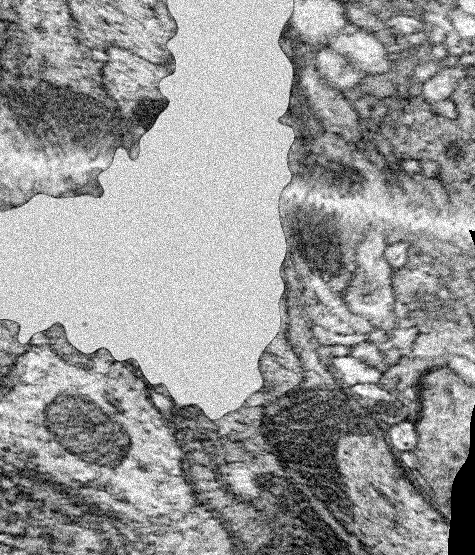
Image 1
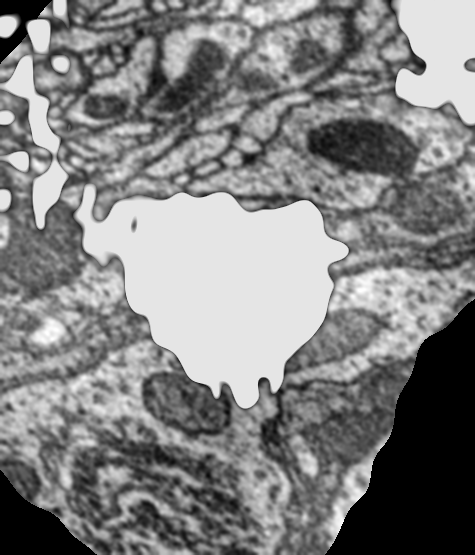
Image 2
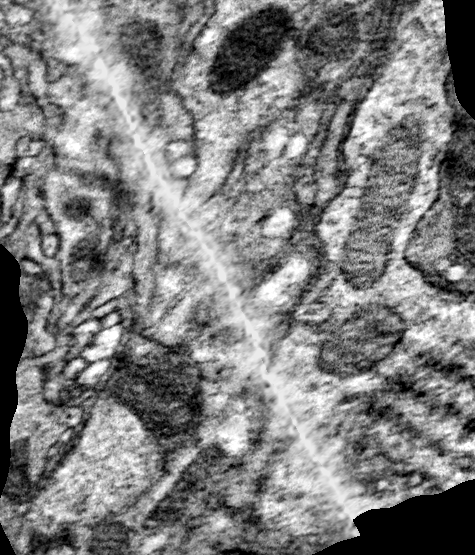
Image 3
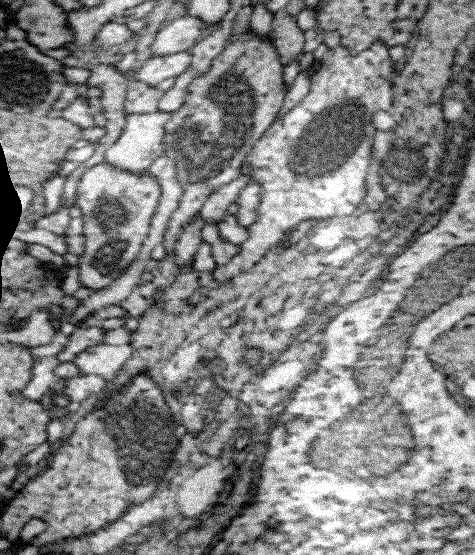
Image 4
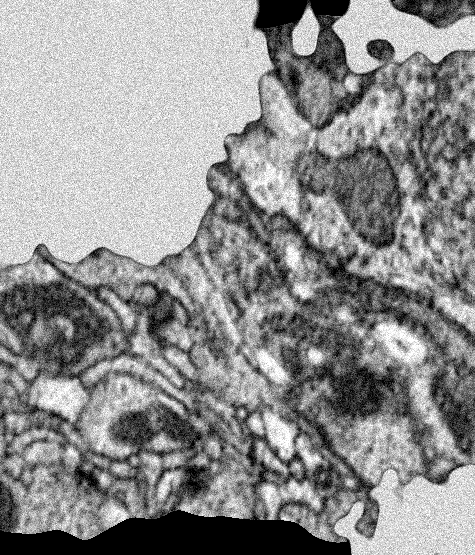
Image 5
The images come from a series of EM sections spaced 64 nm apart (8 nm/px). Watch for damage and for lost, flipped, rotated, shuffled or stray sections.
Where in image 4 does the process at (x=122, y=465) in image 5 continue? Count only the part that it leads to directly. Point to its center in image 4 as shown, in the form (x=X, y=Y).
(x=57, y=224)

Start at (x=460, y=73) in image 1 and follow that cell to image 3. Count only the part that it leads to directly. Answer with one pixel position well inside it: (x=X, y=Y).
(x=11, y=92)

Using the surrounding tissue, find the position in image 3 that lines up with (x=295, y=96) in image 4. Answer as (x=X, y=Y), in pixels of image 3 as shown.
(x=201, y=17)

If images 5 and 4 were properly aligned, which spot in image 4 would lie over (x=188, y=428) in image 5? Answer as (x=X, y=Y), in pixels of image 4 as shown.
(x=110, y=262)

